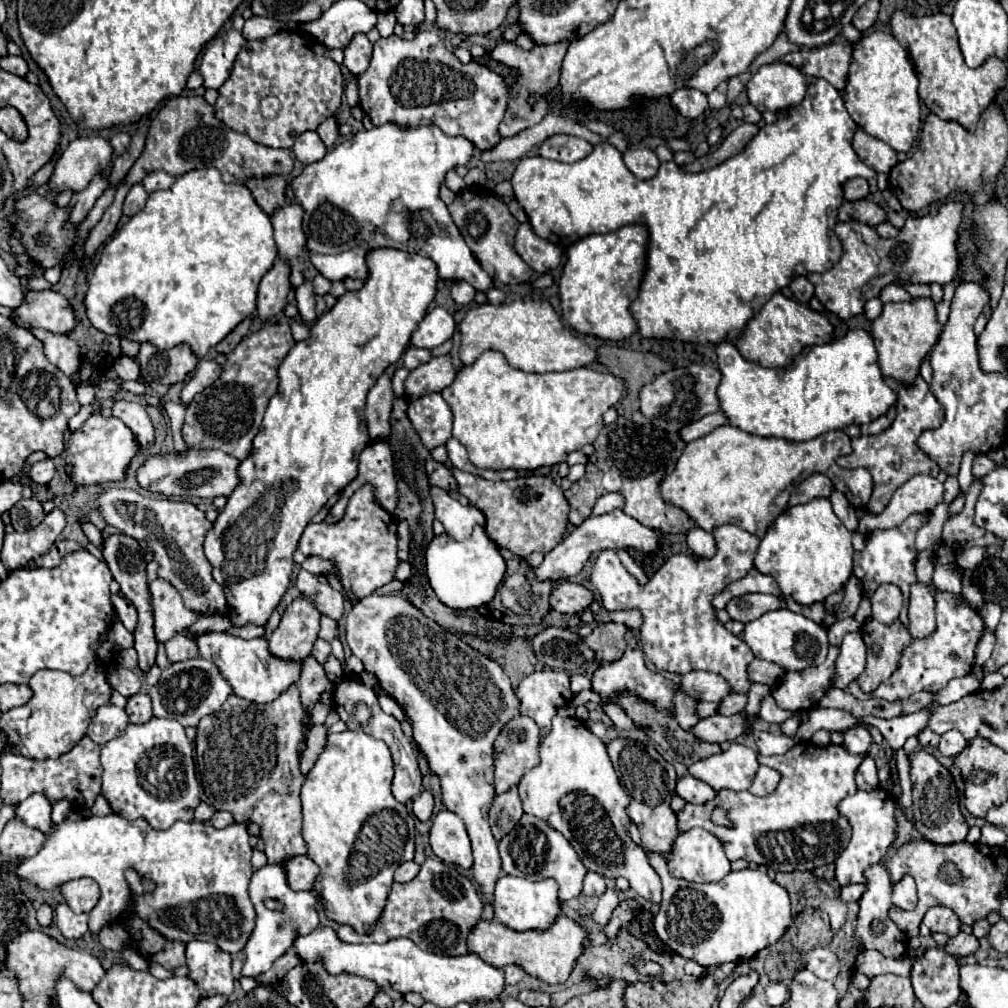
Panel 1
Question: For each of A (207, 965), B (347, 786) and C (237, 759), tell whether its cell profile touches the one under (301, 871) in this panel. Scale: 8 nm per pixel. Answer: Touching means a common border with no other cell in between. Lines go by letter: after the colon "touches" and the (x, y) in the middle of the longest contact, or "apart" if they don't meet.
A: apart
B: touches (317, 866)
C: touches (293, 857)

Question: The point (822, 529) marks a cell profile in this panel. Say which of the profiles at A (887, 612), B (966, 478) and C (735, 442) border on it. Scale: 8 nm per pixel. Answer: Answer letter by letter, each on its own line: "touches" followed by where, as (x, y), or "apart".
A: apart
B: apart
C: touches (773, 521)

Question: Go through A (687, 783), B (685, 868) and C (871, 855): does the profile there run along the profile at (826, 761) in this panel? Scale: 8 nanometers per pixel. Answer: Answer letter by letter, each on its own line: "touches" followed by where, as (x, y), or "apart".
A: touches (702, 803)
B: touches (714, 835)
C: touches (848, 821)

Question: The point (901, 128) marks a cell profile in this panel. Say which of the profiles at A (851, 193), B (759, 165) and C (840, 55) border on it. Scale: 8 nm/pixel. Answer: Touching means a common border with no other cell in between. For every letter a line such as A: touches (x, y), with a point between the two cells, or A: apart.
A: apart
B: touches (846, 109)
C: touches (848, 68)

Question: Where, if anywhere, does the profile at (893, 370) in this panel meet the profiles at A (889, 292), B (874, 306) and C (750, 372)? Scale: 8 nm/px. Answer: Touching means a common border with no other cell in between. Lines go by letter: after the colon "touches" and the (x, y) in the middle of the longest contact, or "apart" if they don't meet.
A: touches (895, 301)
B: touches (880, 312)
C: touches (877, 354)

